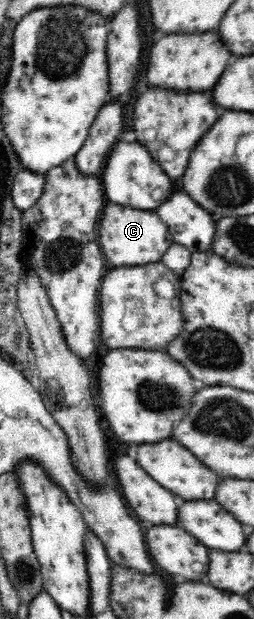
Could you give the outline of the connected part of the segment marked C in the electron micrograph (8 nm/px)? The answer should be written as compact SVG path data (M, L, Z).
M109 205L101 217L99 225L101 249L111 265L145 265L155 263L171 247L173 237L167 225L153 211L131 209L127 205Z

